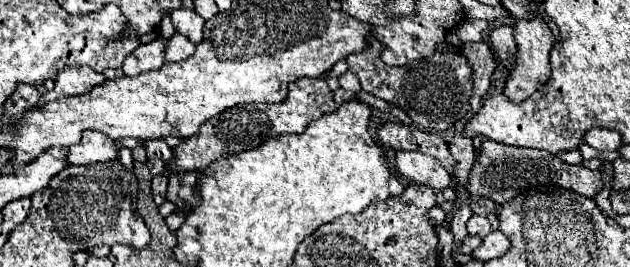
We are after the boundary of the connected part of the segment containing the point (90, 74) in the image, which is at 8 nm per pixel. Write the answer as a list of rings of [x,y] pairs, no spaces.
[[[65,68],[55,80],[55,88],[47,94],[43,94],[41,104],[57,98],[67,98],[67,96],[81,96],[87,94],[93,86],[103,84],[105,76],[91,70],[91,68]]]

